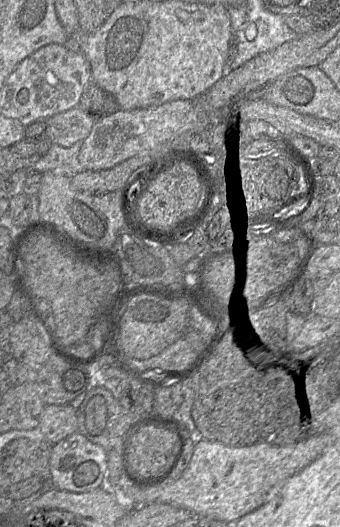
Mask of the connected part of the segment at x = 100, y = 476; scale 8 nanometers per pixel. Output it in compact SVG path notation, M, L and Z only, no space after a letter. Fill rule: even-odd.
M77 431L53 444L49 465L54 488L85 493L105 486L108 453Z

